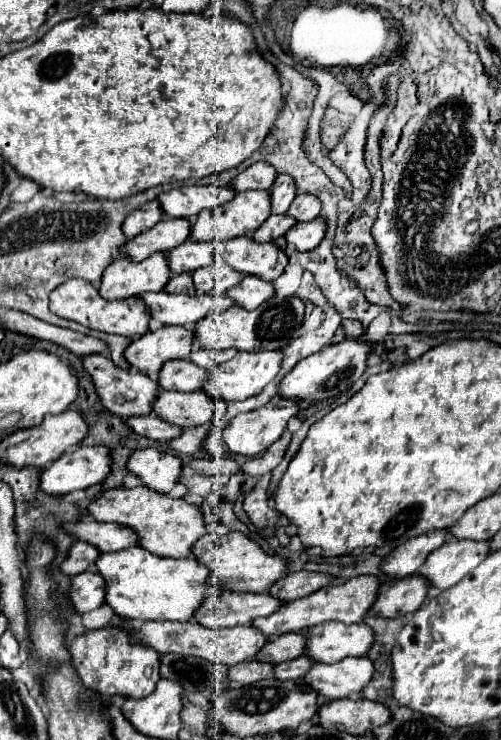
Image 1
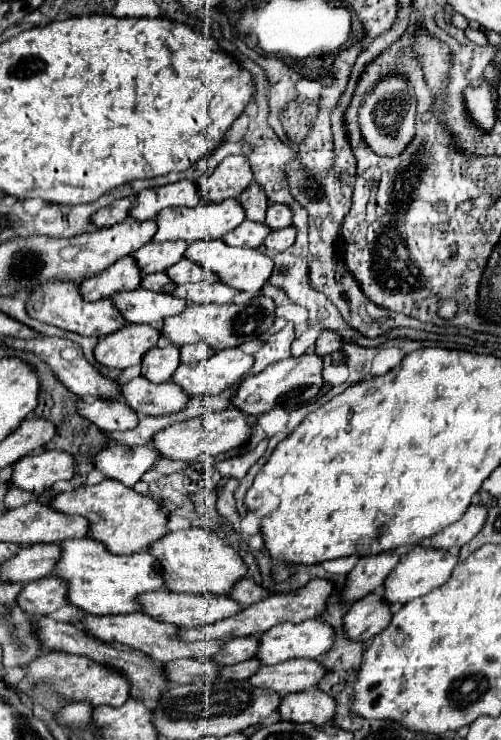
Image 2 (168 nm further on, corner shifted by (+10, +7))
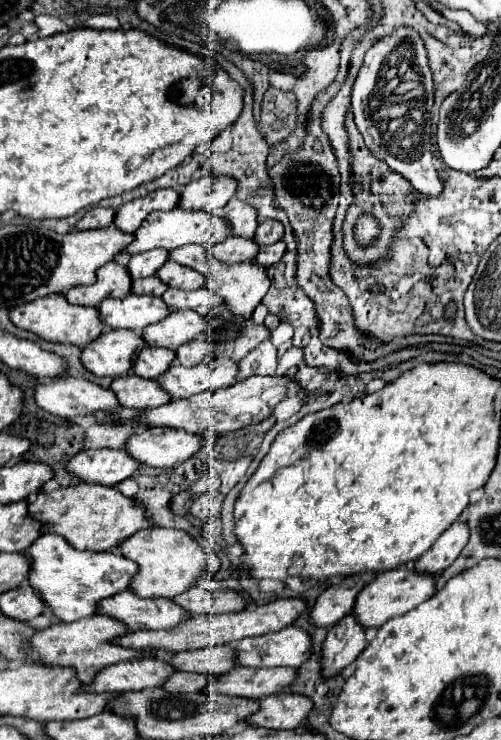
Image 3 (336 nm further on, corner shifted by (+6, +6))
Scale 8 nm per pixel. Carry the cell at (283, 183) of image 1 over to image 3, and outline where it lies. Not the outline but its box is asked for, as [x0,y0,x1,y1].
[222,198,258,238]

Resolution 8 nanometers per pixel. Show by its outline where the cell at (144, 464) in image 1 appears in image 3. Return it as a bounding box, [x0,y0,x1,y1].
[66,450,138,486]

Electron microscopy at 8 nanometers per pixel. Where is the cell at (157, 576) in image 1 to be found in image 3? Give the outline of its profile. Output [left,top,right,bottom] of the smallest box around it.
[24,534,138,622]

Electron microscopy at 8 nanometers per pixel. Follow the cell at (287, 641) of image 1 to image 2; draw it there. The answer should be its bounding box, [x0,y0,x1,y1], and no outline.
[212,635,260,665]

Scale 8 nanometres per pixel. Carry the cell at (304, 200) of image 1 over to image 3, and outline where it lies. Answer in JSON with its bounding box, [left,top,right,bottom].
[254,220,284,246]

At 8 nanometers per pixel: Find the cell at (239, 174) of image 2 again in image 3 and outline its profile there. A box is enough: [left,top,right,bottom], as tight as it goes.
[180,176,236,212]

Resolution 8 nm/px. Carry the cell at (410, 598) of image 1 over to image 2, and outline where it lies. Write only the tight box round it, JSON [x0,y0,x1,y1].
[344,593,392,641]

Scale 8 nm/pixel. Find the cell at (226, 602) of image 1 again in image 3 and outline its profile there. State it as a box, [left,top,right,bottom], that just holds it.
[96,590,188,632]

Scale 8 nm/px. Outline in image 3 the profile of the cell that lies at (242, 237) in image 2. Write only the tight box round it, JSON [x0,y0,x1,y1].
[208,236,258,265]

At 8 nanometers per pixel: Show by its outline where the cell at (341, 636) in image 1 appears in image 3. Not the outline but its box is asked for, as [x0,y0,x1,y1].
[232,626,310,668]

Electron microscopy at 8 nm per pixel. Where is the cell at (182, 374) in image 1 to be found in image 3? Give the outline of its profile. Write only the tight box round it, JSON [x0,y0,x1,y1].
[134,348,176,378]

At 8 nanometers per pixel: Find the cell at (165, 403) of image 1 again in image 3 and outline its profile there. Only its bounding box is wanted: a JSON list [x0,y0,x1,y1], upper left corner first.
[110,374,170,410]

